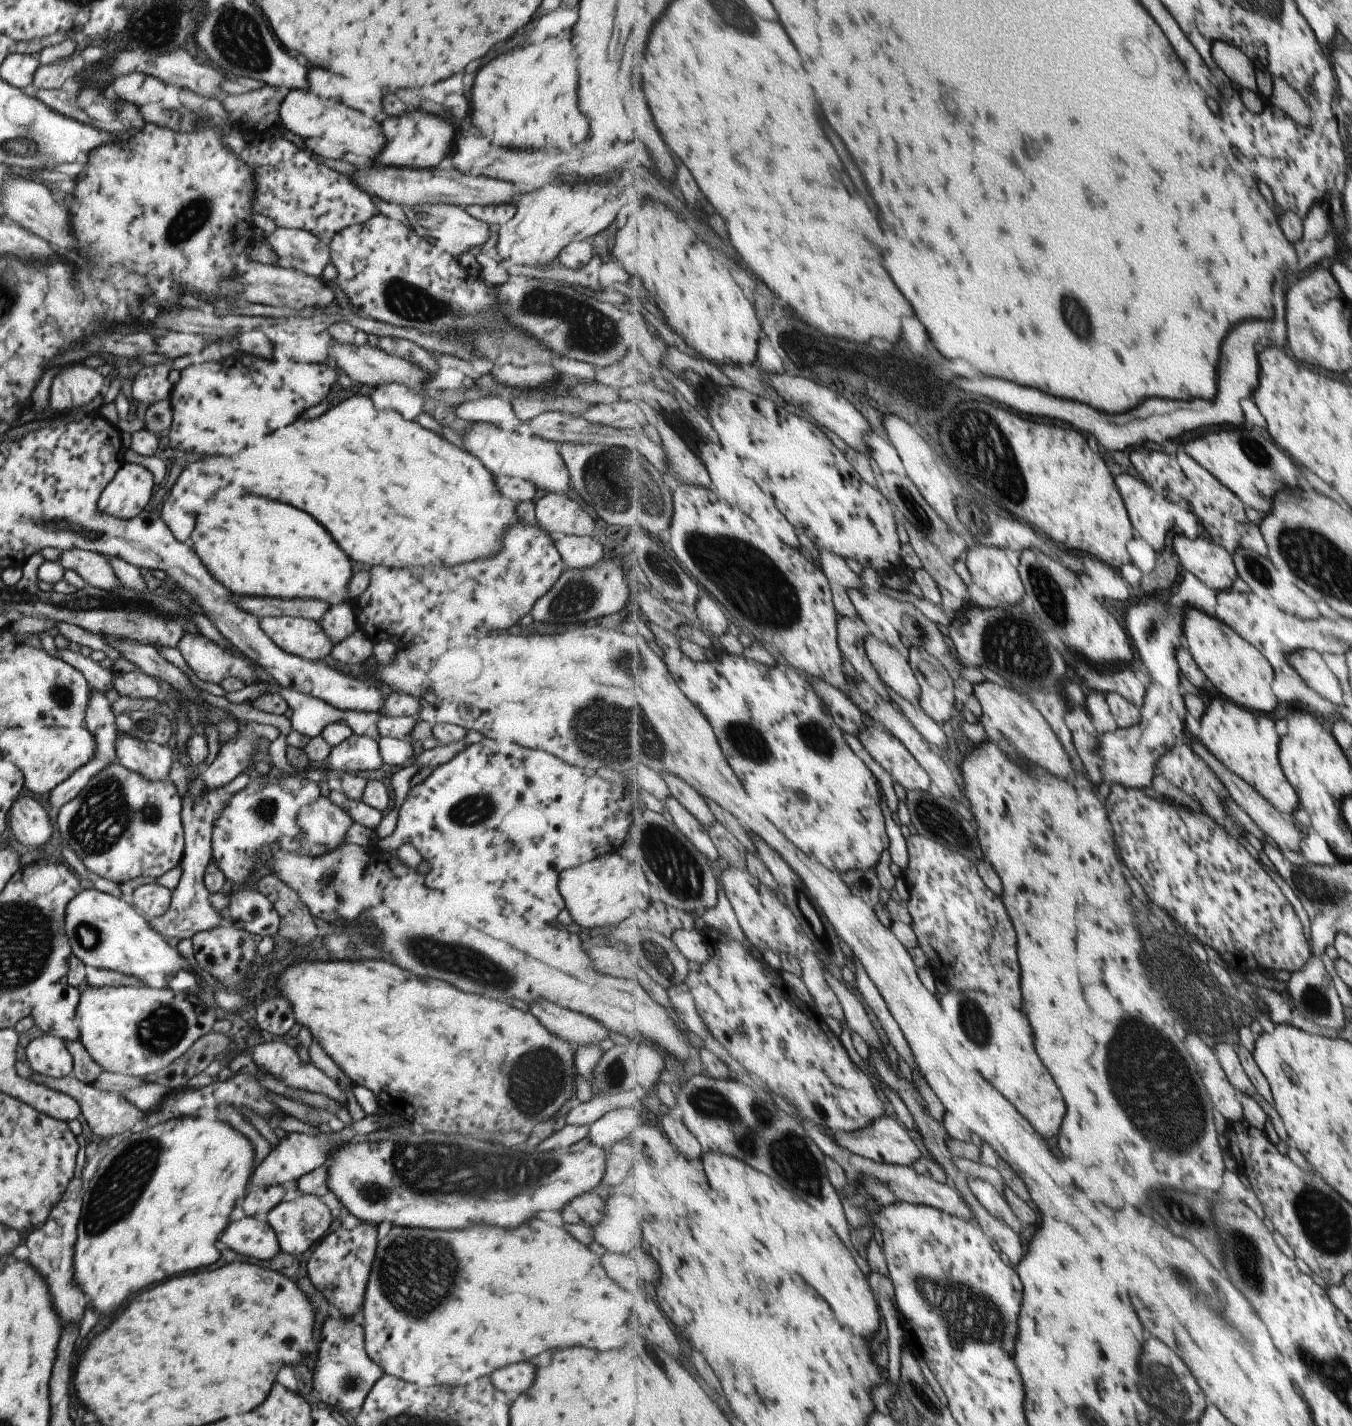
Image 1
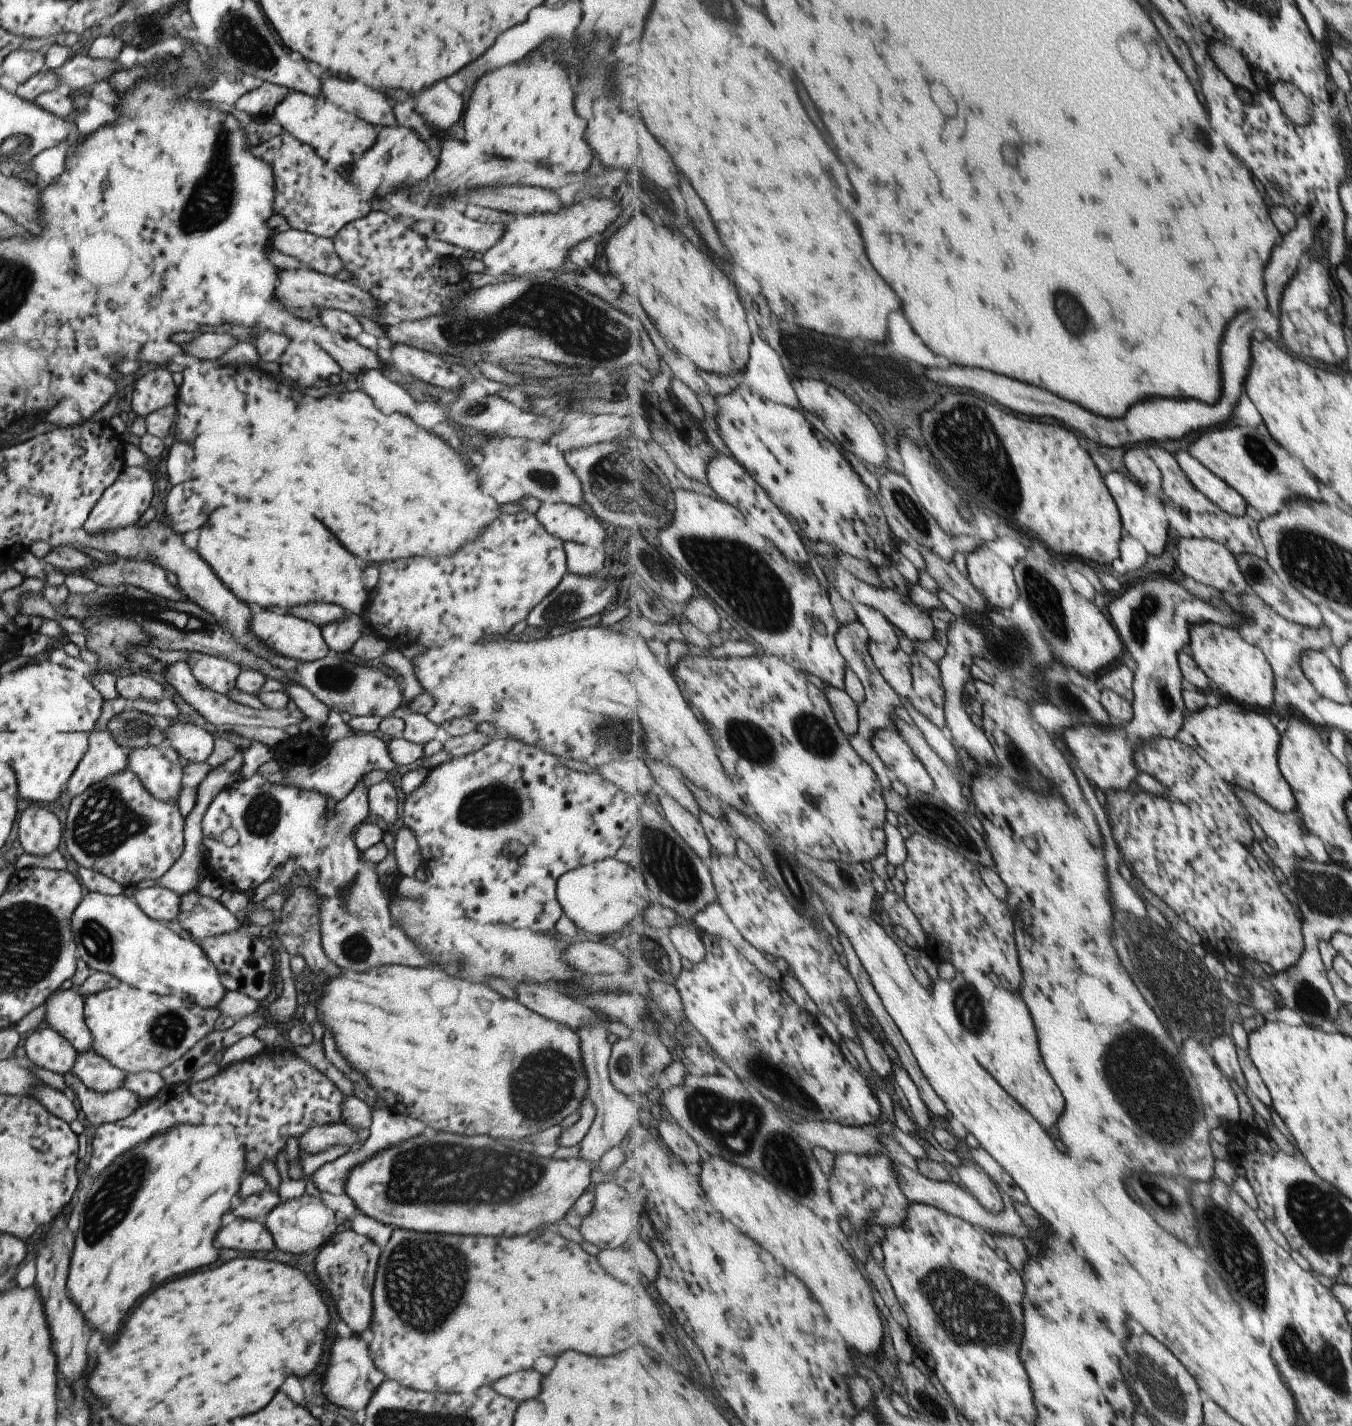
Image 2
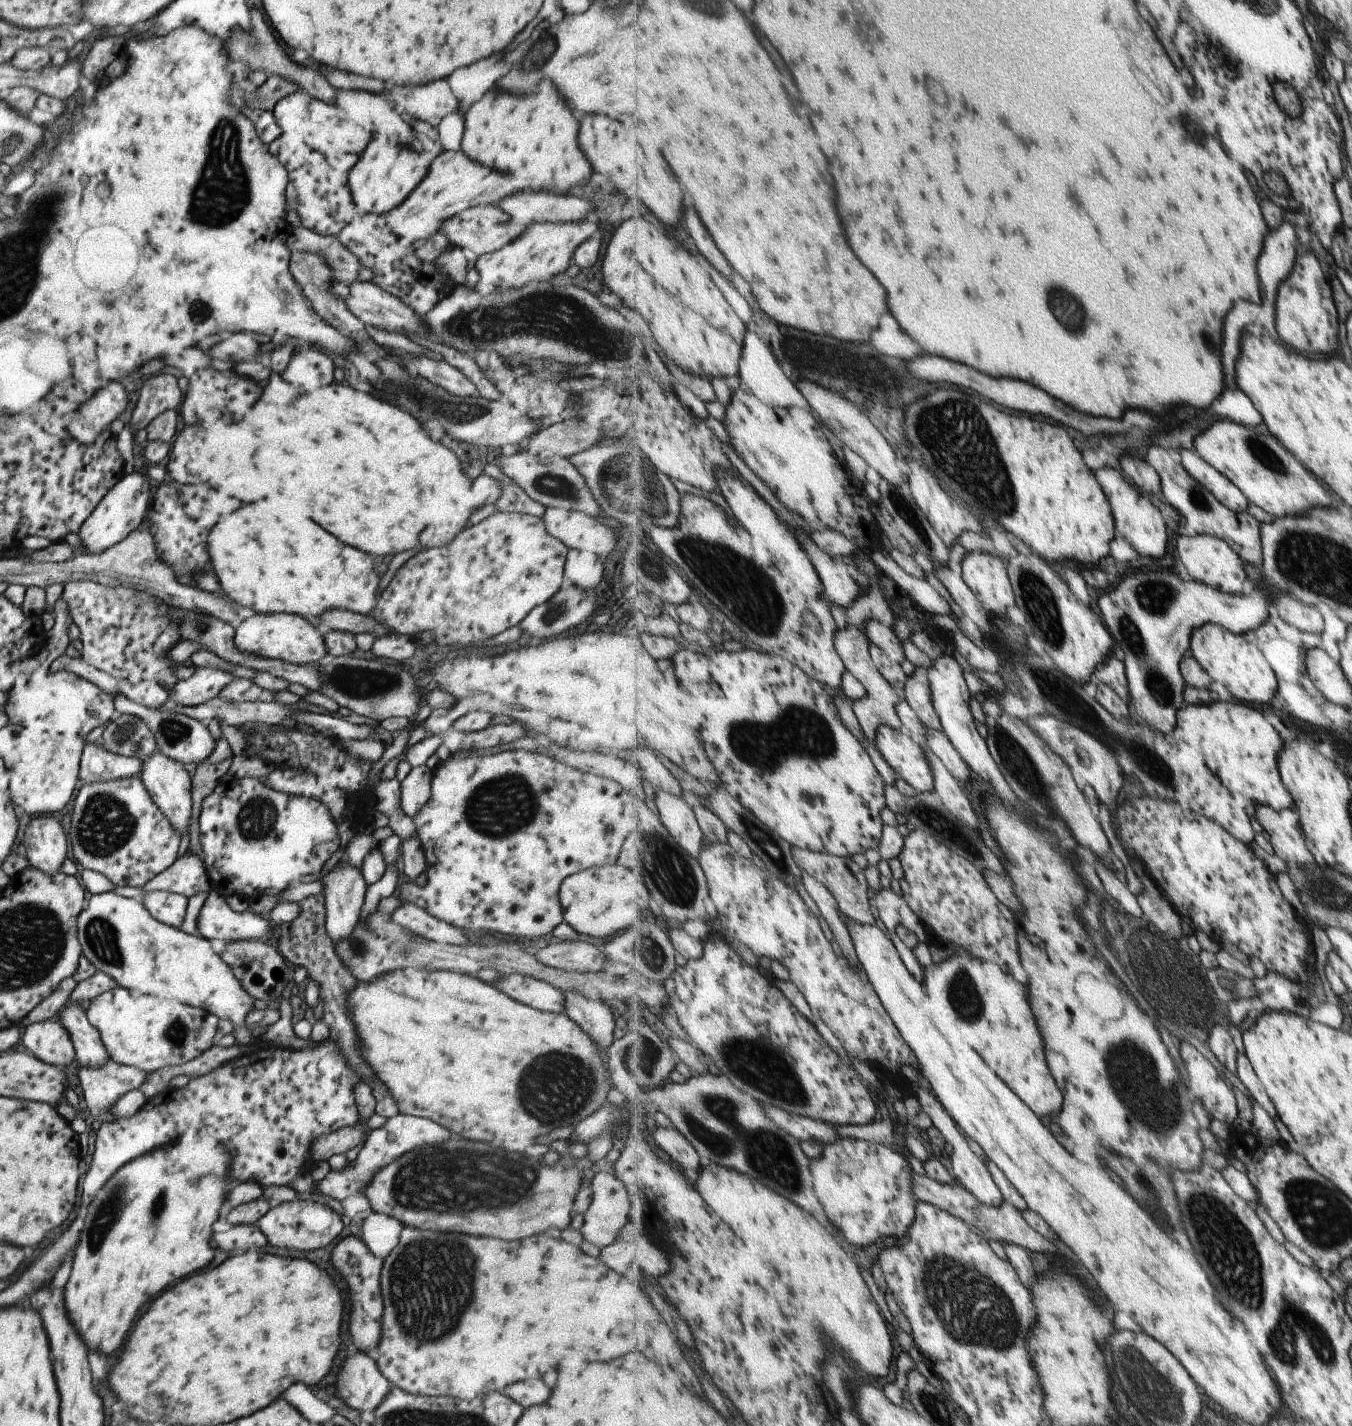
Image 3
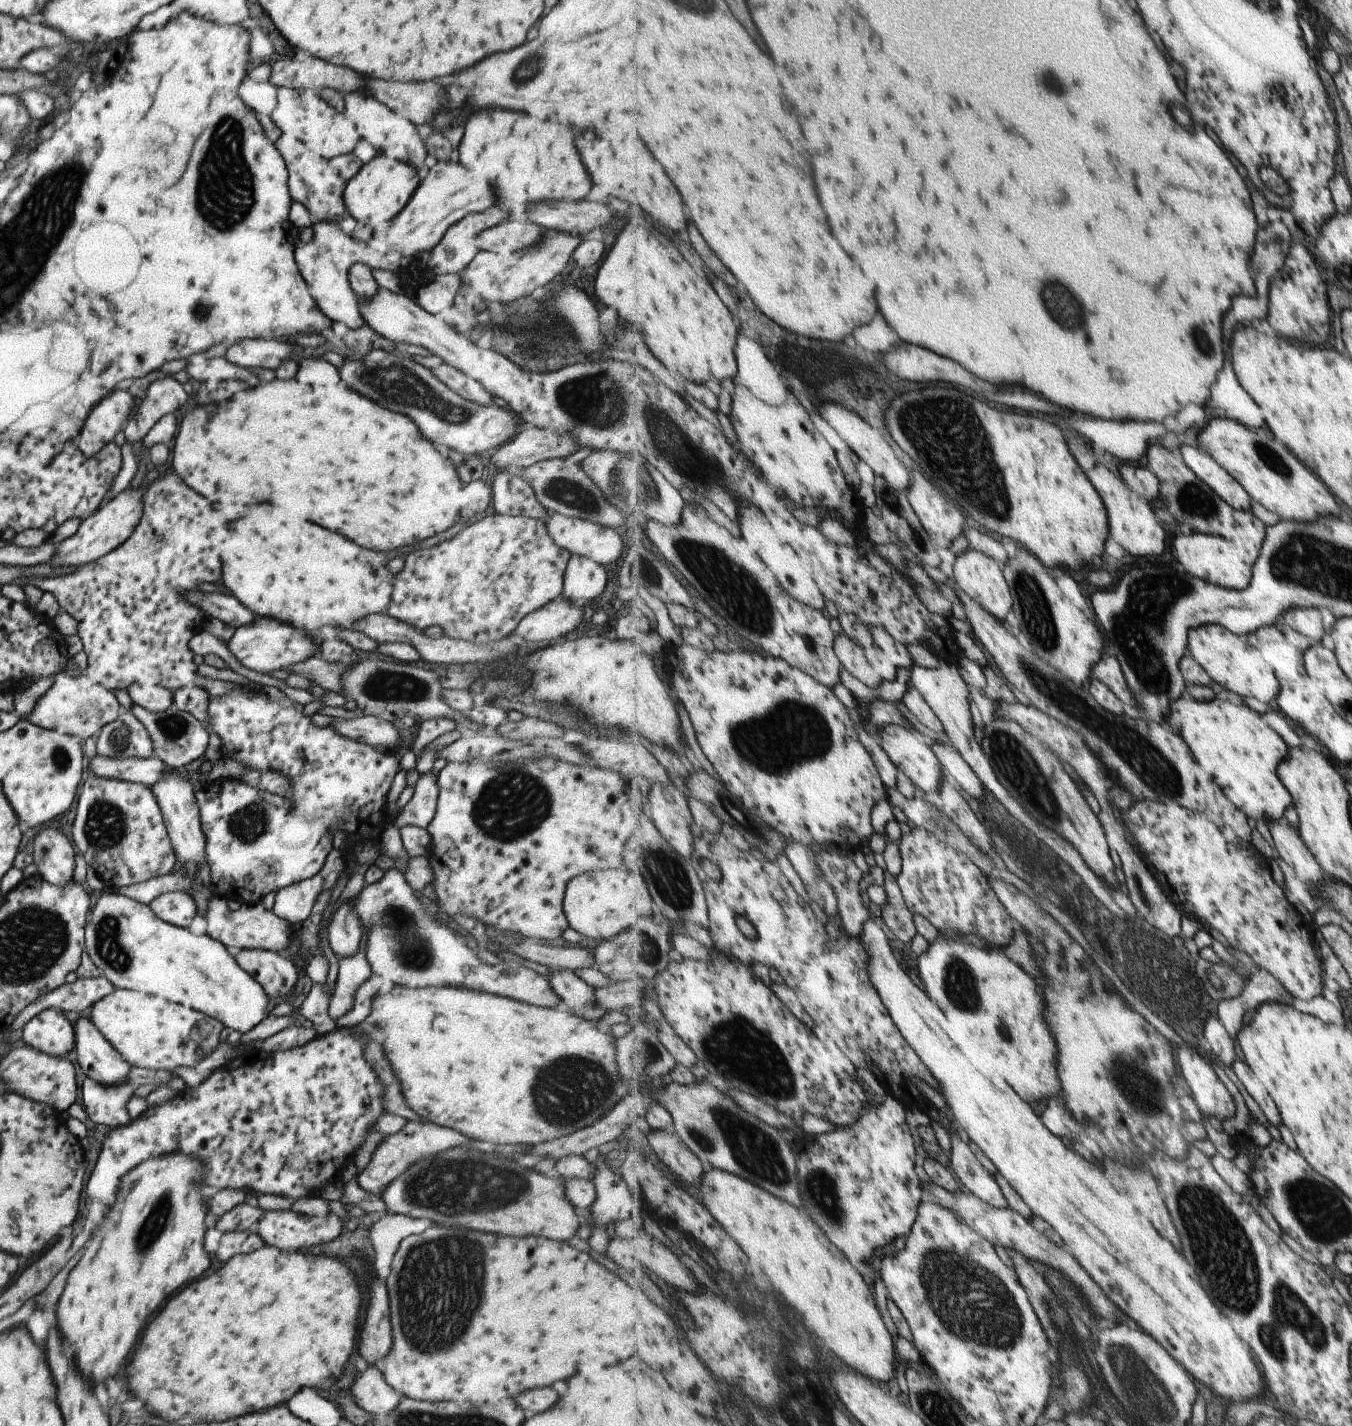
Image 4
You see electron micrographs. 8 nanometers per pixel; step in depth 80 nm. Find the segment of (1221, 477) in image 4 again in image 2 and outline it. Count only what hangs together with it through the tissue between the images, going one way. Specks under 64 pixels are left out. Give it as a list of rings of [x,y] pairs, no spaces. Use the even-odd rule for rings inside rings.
[[[1188,450],[1179,452],[1179,456],[1176,457],[1191,482],[1220,509],[1236,517],[1244,517],[1247,514],[1248,502],[1240,492],[1235,490],[1235,487],[1229,486],[1225,479],[1211,472]]]

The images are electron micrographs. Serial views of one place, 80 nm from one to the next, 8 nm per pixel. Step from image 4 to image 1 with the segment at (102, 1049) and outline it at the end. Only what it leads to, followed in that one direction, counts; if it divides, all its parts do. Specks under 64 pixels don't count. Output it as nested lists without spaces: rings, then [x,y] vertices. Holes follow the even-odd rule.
[[[57,981],[41,990],[28,1016],[45,1034],[67,1041],[78,1040],[79,1031],[72,1023],[79,990]]]

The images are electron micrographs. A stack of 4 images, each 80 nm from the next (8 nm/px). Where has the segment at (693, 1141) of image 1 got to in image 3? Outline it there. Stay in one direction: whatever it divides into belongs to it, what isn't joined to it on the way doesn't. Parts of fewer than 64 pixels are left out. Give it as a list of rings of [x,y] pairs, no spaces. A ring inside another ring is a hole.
[[[657,1126],[650,1136],[667,1158],[673,1158],[685,1170],[697,1170],[701,1166],[702,1160],[696,1146],[677,1127]]]

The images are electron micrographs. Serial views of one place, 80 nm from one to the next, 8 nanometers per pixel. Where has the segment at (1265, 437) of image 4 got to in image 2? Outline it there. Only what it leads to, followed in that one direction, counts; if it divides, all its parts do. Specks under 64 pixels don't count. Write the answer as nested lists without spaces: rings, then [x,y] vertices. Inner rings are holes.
[[[1265,424],[1254,427],[1229,426],[1229,428],[1209,430],[1189,446],[1187,450],[1211,472],[1214,472],[1219,478],[1225,479],[1229,486],[1235,487],[1235,490],[1243,495],[1248,504],[1263,516],[1273,516],[1283,511],[1287,502],[1293,499],[1321,501],[1317,483],[1311,478],[1311,474],[1303,468],[1303,464],[1299,460],[1295,460],[1283,446],[1279,446],[1275,442],[1275,438],[1269,434]]]

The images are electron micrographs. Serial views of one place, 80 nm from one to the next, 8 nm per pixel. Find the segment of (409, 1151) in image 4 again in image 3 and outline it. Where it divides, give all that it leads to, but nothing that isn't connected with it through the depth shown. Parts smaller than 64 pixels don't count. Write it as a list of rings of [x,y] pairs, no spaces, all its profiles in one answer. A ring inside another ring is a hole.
[[[399,1114],[387,1117],[382,1127],[370,1130],[369,1135],[357,1151],[356,1157],[349,1160],[345,1164],[345,1168],[339,1170],[339,1172],[333,1172],[329,1169],[325,1176],[318,1182],[317,1189],[325,1196],[330,1196],[338,1201],[348,1196],[360,1194],[368,1185],[370,1178],[396,1156],[408,1150],[415,1149],[419,1145],[434,1145],[443,1142],[449,1137],[451,1137],[451,1134],[445,1128],[441,1128],[438,1124],[426,1118]]]

